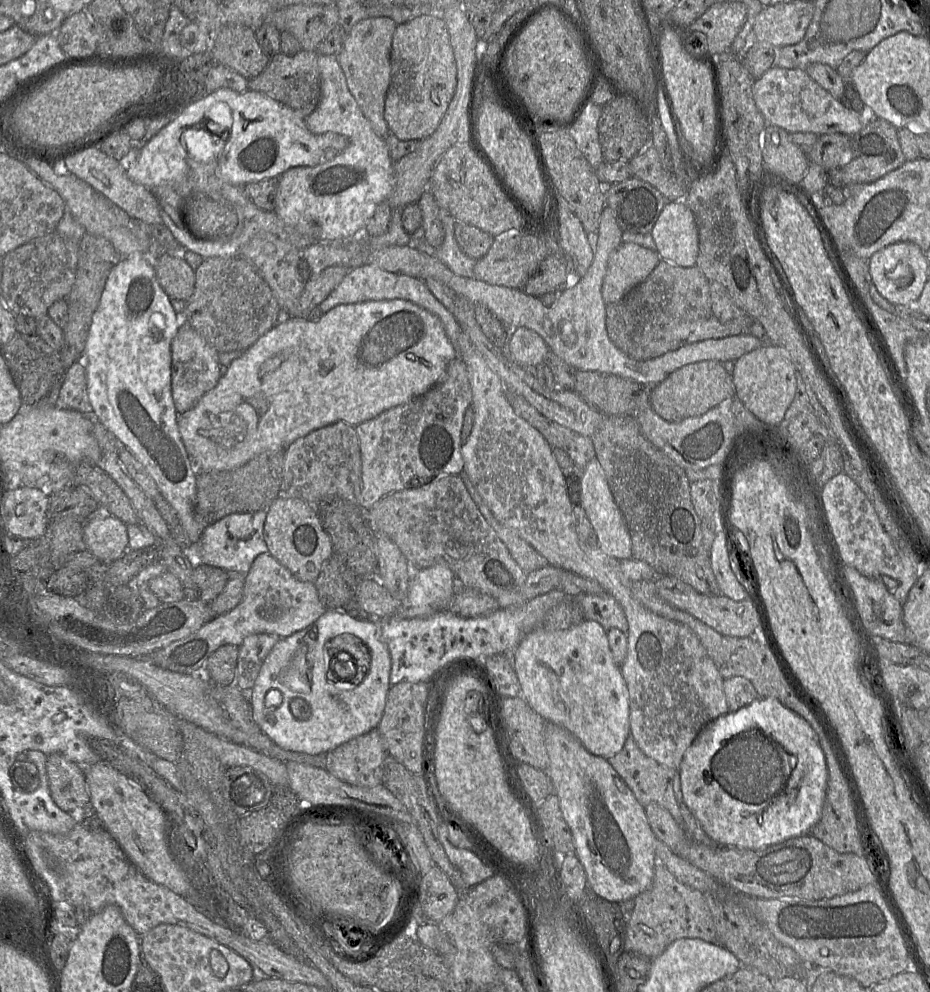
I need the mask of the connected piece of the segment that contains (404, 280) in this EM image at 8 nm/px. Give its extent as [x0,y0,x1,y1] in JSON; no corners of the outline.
[318,264,461,350]

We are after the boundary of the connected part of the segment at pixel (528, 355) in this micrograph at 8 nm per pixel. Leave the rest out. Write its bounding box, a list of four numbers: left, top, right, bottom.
[508,327,551,368]

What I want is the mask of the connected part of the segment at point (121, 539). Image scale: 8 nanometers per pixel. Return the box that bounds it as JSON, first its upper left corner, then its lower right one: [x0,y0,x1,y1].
[83,507,129,565]

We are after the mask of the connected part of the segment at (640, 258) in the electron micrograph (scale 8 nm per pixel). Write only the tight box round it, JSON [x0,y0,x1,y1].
[601,243,661,304]

